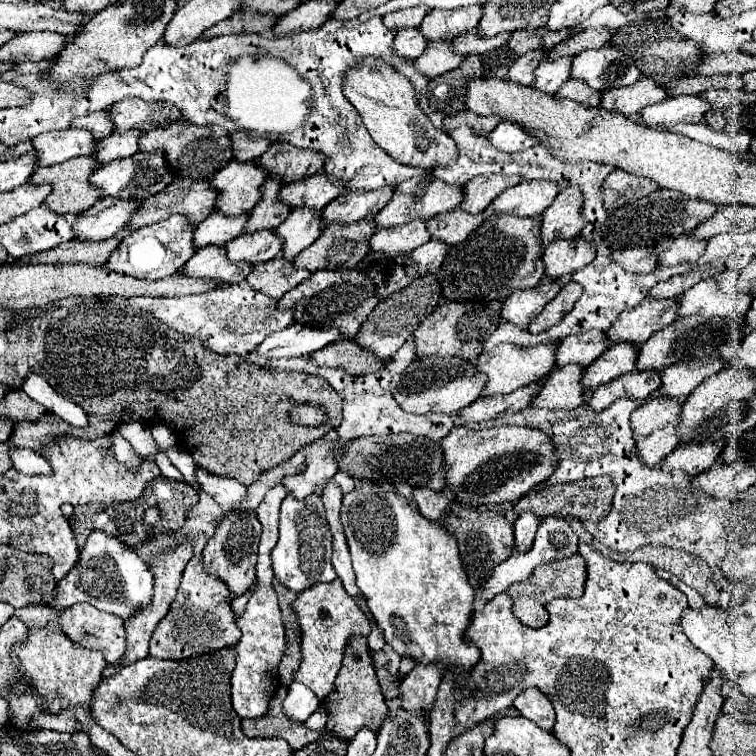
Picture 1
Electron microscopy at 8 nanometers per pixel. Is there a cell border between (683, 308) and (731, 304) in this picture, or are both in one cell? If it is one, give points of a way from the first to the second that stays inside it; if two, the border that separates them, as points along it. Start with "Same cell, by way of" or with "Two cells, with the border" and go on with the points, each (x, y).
Same cell, by way of (690, 305)

